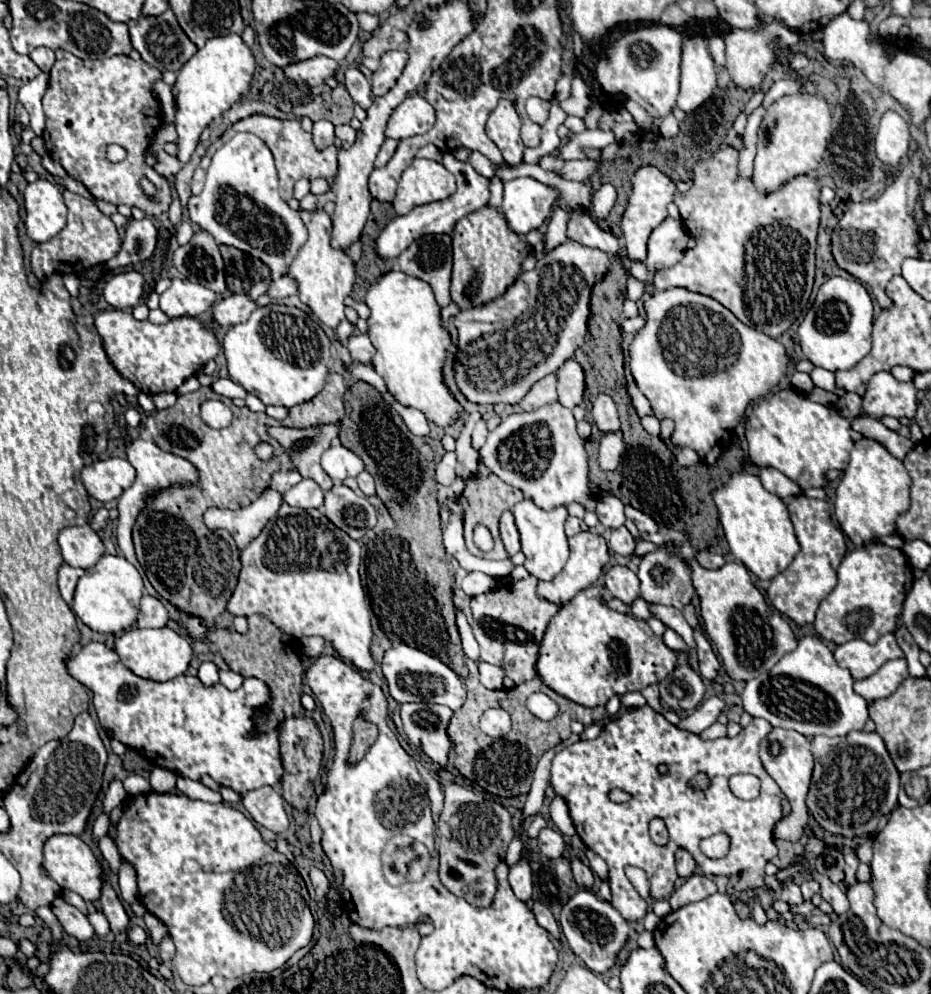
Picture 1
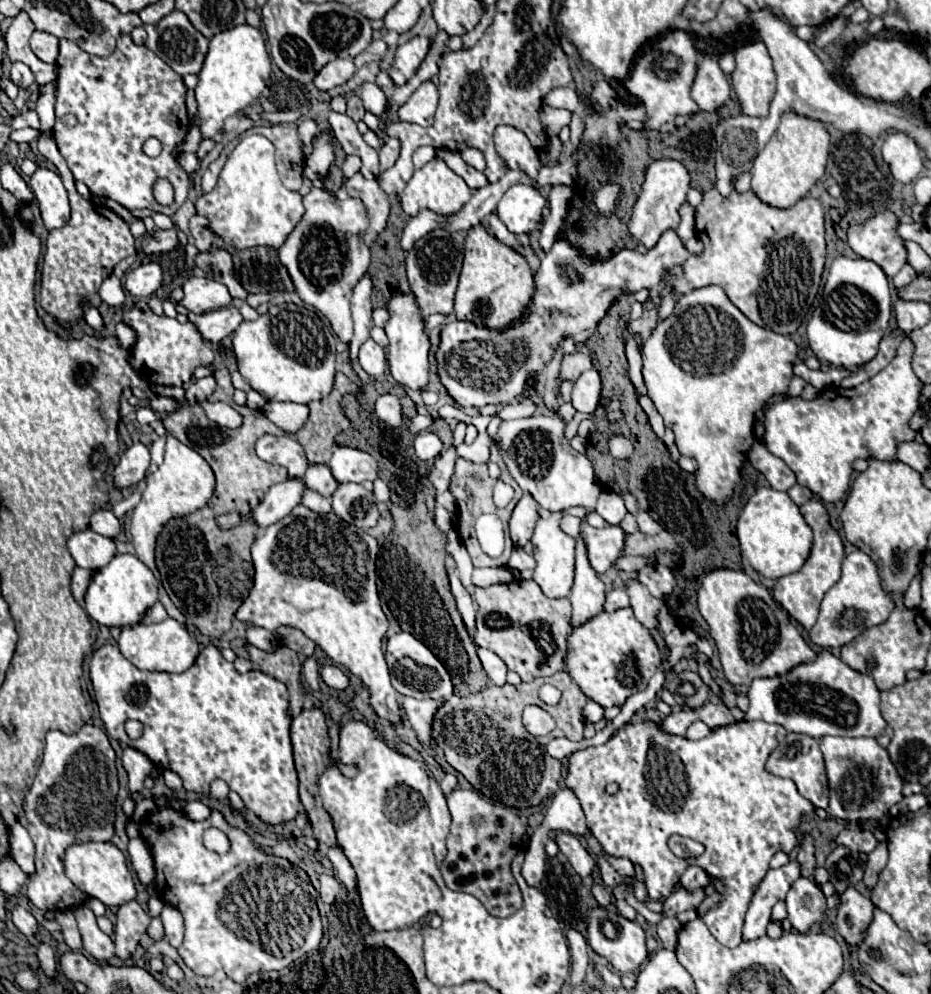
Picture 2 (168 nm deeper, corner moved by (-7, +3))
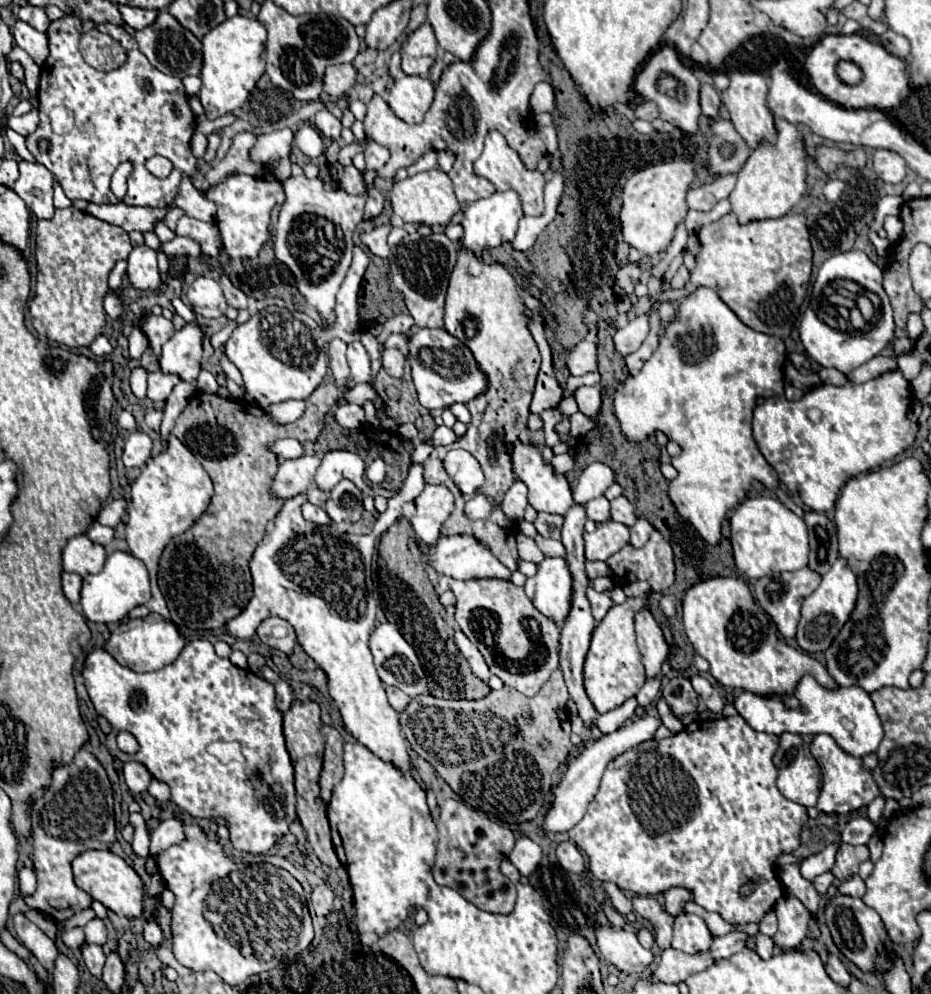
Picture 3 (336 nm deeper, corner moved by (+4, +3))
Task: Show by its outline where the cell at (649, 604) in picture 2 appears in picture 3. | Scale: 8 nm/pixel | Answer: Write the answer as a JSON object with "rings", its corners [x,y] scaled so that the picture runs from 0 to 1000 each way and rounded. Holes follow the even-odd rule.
{"rings":[[[690,614],[687,618],[683,618],[683,640],[685,654],[690,658],[690,668],[694,672],[694,682],[705,682],[720,652],[698,614]]]}

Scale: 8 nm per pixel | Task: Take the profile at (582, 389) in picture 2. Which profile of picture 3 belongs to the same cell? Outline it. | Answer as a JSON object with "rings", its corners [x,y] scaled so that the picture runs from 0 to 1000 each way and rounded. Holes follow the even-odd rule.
{"rings":[[[625,388],[617,396],[621,404],[621,412],[634,421],[640,421],[644,414],[644,390],[642,388]]]}

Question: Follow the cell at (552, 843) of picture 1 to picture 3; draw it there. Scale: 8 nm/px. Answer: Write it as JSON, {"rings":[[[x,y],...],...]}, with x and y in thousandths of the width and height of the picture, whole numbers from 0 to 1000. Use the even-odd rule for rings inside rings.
{"rings":[[[614,845],[599,849],[597,861],[599,861],[599,865],[602,865],[602,869],[604,869],[604,873],[606,873],[608,877],[619,877],[619,879],[623,879],[623,877],[627,875],[625,857],[621,855],[621,851],[619,851]]]}

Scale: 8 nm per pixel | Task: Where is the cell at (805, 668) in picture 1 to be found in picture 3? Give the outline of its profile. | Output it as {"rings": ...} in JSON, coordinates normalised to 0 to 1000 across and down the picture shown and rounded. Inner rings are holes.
{"rings":[[[864,680],[857,688],[857,704],[861,712],[849,714],[836,702],[823,702],[823,700],[812,700],[808,696],[797,696],[788,704],[788,712],[812,736],[825,736],[834,740],[842,736],[851,736],[851,738],[883,738],[885,736],[885,738],[892,738],[900,746],[900,751],[907,753],[907,757],[919,763],[926,763],[943,755],[950,742],[947,728],[945,728],[945,722],[941,718],[934,698],[926,694],[924,690],[887,694],[872,680]]]}

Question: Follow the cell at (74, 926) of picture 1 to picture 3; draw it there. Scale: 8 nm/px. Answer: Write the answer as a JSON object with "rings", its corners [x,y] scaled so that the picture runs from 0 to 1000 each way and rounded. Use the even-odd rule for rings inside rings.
{"rings":[[[90,950],[88,952],[88,962],[90,962],[90,968],[92,968],[92,974],[97,976],[99,982],[107,984],[110,982],[110,974],[112,974],[112,958],[110,958],[110,952],[103,952],[103,950]]]}

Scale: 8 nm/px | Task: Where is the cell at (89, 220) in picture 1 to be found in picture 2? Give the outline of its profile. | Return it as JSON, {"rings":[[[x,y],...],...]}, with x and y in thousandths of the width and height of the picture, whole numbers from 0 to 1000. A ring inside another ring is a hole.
{"rings":[[[66,171],[66,181],[74,193],[76,219],[68,229],[63,229],[63,233],[55,231],[50,237],[44,270],[44,308],[63,324],[78,324],[89,318],[85,310],[87,298],[91,298],[100,308],[106,308],[108,300],[104,298],[104,290],[121,274],[126,264],[145,256],[145,239],[132,219],[115,207],[100,205],[81,191],[78,175],[74,171],[72,175]]]}

